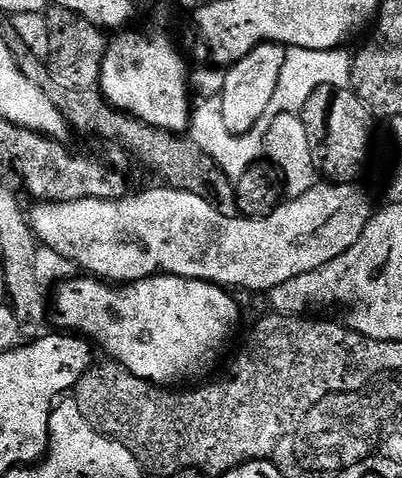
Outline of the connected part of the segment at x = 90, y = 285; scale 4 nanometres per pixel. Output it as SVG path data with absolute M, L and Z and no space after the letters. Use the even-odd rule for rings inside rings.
M153 274L150 278L143 278L137 282L127 284L109 284L95 276L73 276L62 281L55 287L54 294L54 322L61 331L71 332L77 336L87 336L97 347L105 350L107 357L114 362L121 362L131 374L138 376L147 382L154 382L158 386L165 388L173 384L184 384L187 378L200 378L203 374L208 374L212 370L212 365L216 362L216 353L228 342L228 337L232 334L232 329L236 326L236 321L240 318L240 306L231 298L229 291L223 286L215 286L213 282L203 282L197 278L183 278L173 274Z

